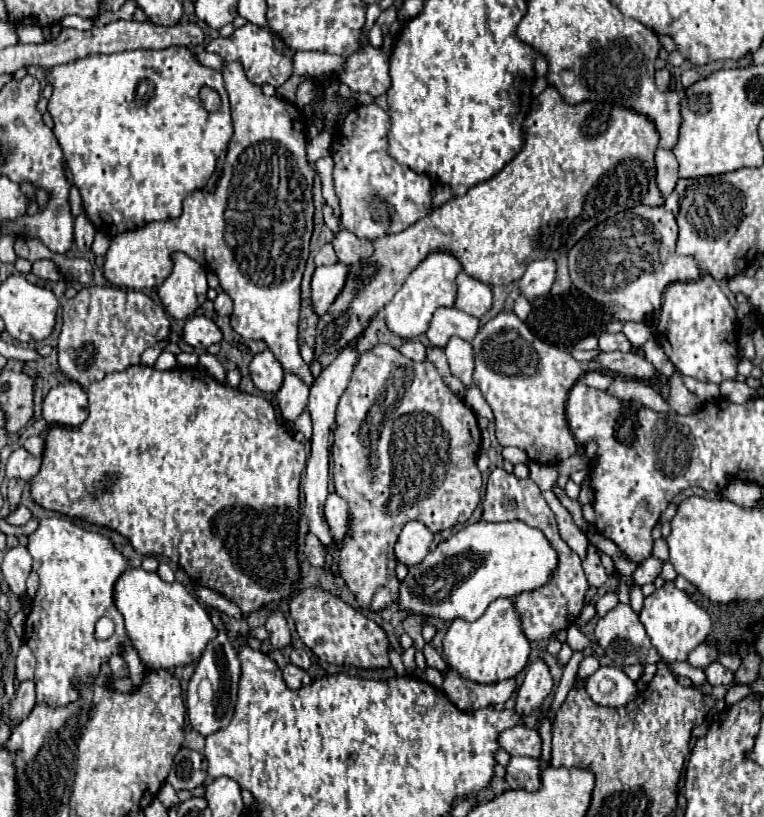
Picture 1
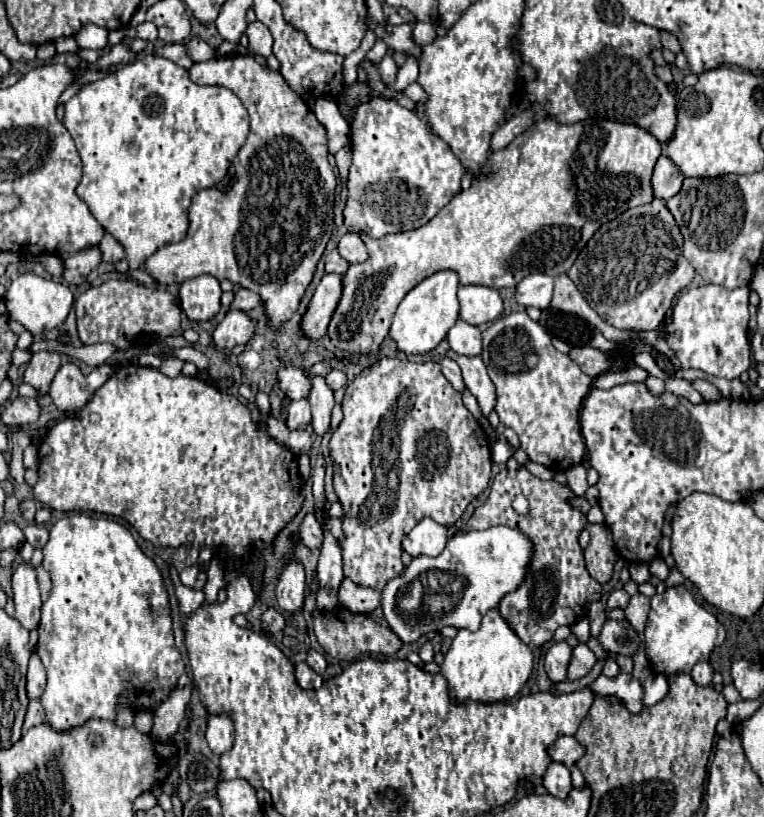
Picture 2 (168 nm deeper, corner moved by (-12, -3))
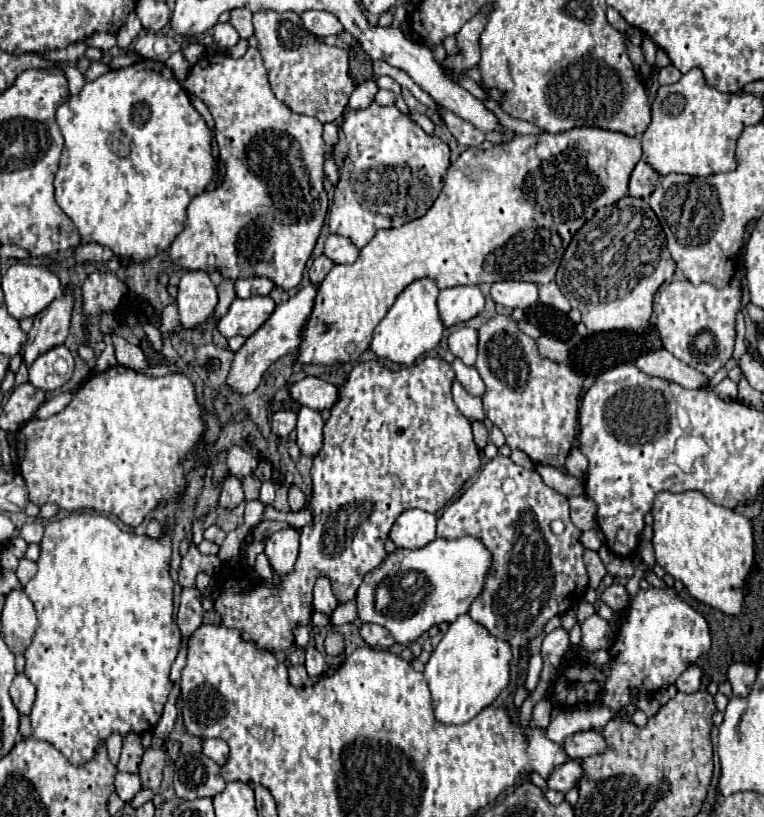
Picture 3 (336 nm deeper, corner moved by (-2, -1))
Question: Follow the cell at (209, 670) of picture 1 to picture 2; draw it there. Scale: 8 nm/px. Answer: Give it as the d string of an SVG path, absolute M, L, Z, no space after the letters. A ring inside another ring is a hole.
M226 713L210 715L208 717L208 729L206 729L206 741L214 755L222 755L228 751L234 743L234 721Z

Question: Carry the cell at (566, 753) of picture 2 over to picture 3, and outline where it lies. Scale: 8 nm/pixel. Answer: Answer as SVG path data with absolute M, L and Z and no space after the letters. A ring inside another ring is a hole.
M582 731L582 733L574 733L564 739L564 749L566 749L568 757L578 759L578 761L598 755L598 753L606 751L606 747L608 747L606 739L598 731Z

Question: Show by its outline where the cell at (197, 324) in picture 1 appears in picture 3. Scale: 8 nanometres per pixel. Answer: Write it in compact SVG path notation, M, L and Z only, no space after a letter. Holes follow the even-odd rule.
M252 295L248 299L234 299L228 313L218 321L218 329L224 337L250 337L264 321L274 313L276 303L270 295Z

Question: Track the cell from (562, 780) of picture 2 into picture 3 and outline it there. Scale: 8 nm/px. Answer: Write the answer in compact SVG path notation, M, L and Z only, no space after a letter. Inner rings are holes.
M568 761L568 763L564 763L560 769L556 769L552 773L552 777L548 779L548 789L568 793L572 787L578 785L578 781L582 777L584 777L582 765L578 761Z

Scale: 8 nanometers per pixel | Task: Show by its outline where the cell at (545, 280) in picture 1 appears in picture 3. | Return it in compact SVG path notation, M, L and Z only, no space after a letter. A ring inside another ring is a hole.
M500 281L492 285L490 297L502 307L526 309L538 301L538 285L524 281Z

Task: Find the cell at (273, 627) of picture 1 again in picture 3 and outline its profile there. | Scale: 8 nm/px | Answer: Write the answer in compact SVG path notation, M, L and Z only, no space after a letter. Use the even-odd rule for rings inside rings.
M286 527L272 533L264 553L268 555L270 565L278 575L290 573L298 557L298 531L294 527Z

